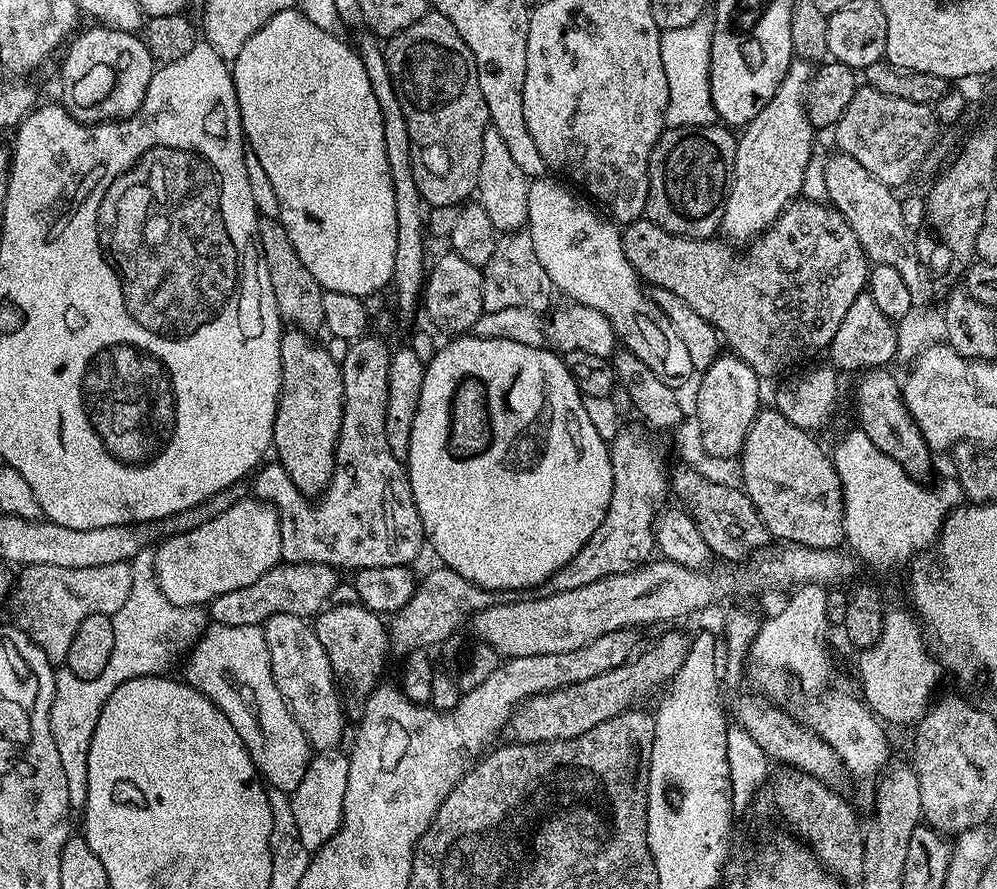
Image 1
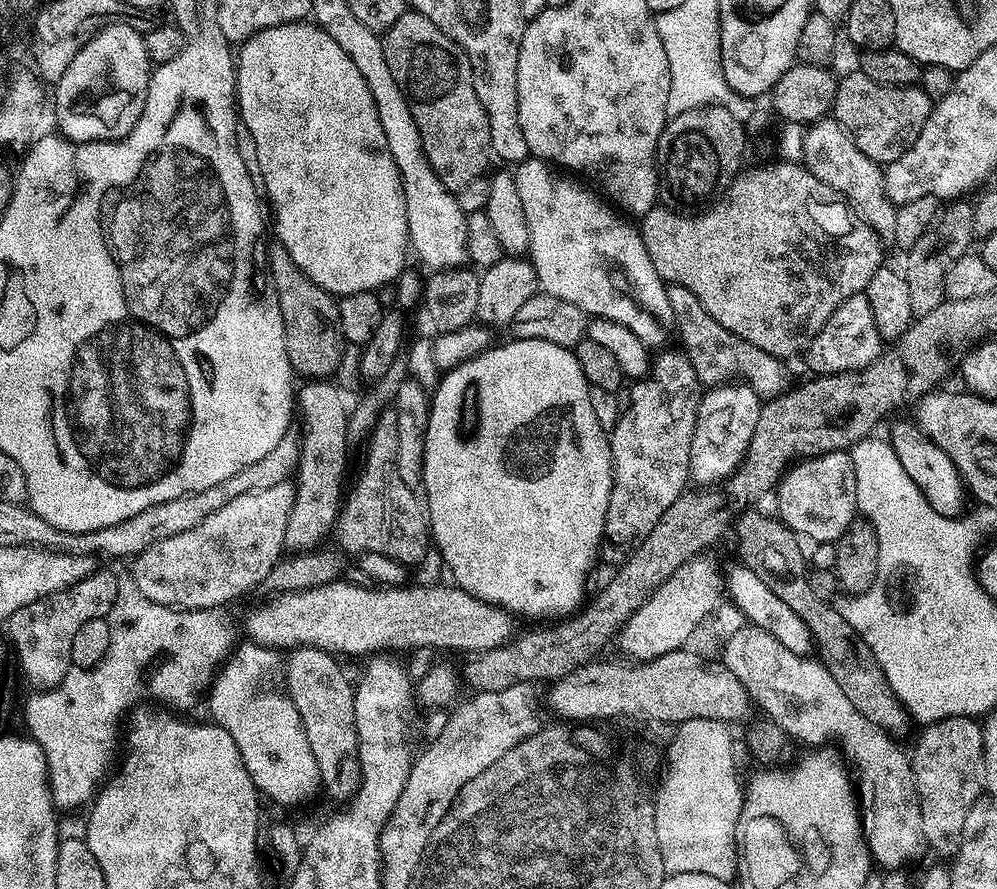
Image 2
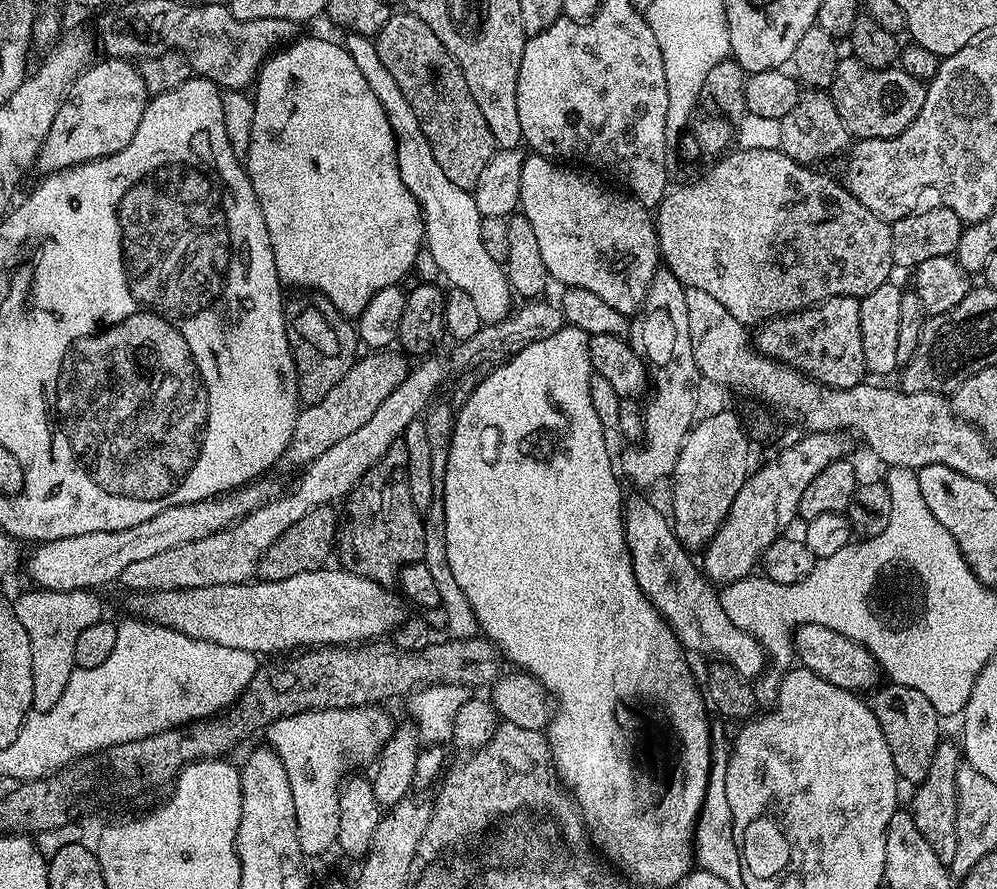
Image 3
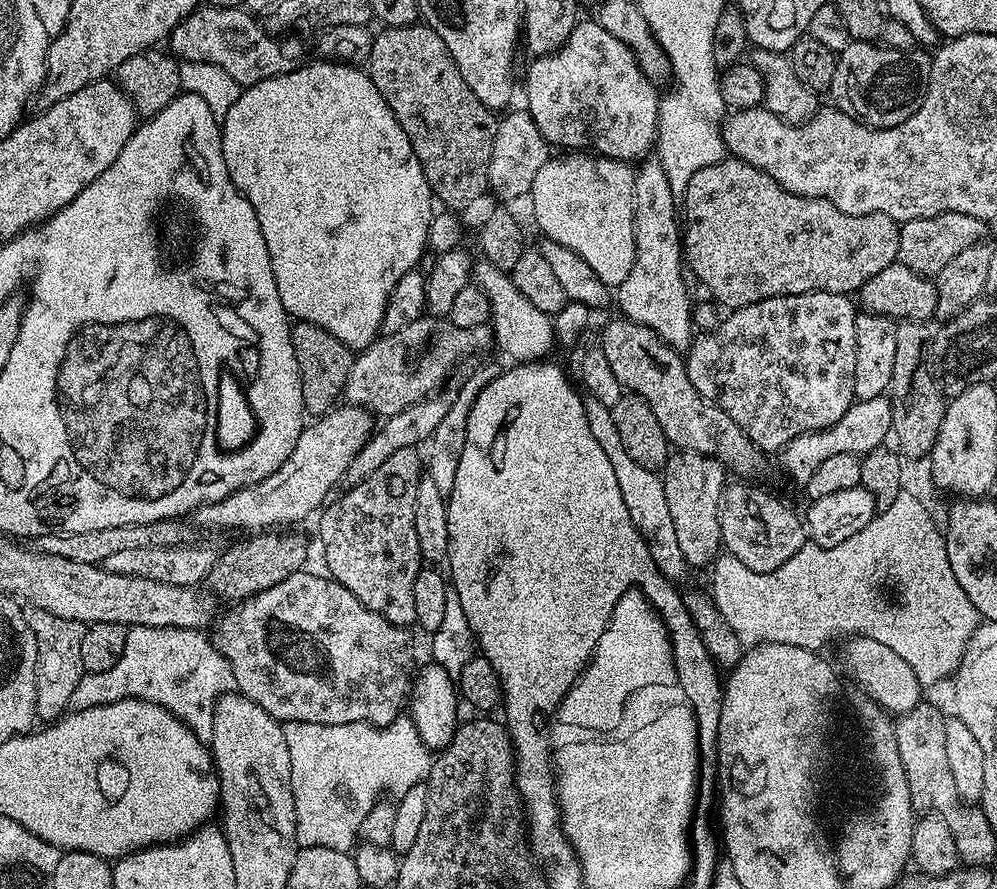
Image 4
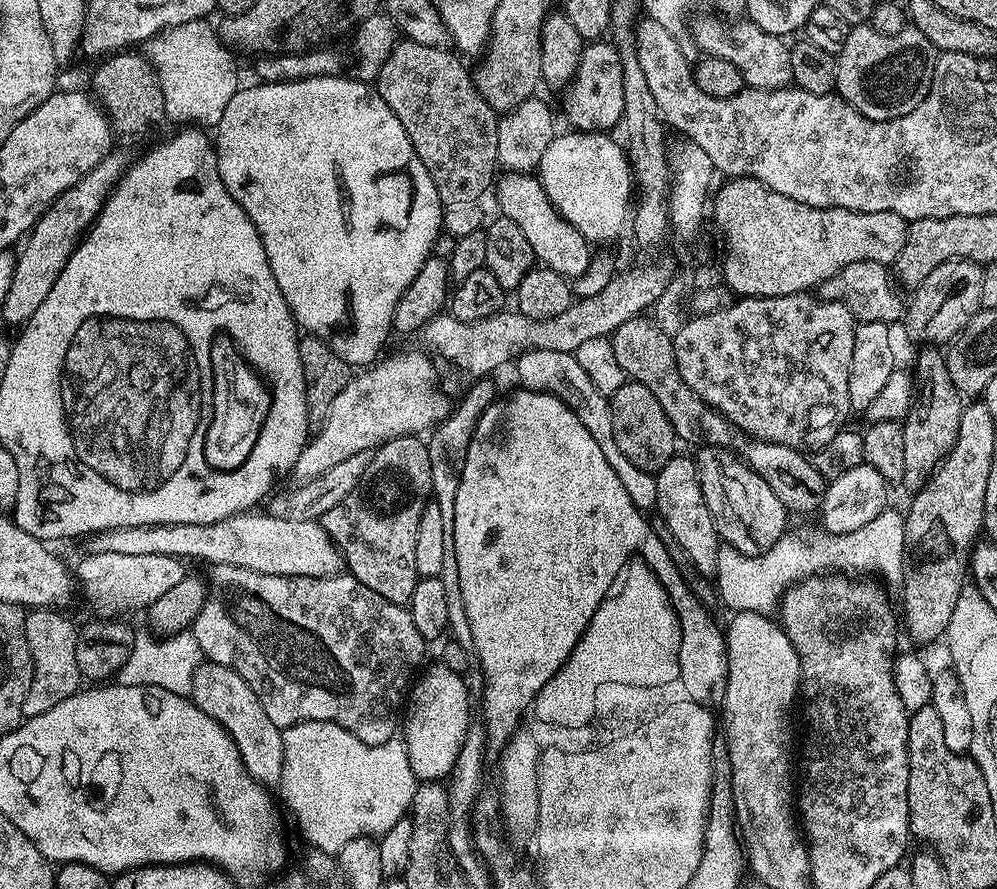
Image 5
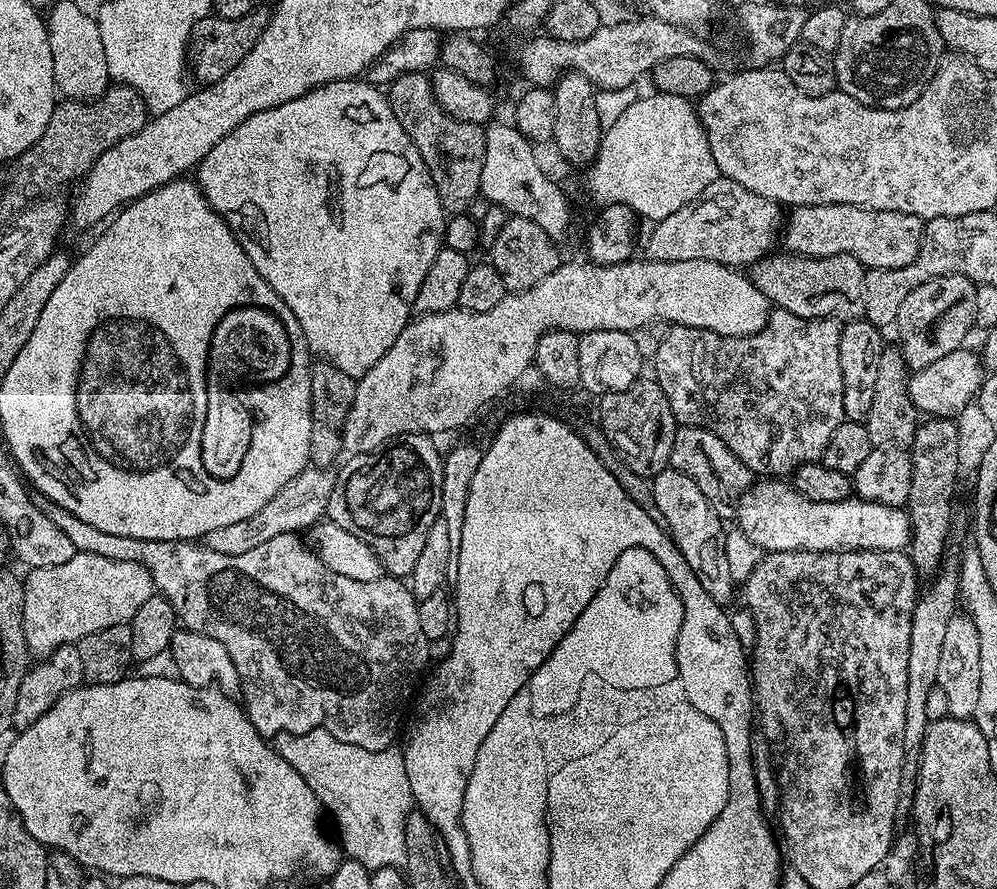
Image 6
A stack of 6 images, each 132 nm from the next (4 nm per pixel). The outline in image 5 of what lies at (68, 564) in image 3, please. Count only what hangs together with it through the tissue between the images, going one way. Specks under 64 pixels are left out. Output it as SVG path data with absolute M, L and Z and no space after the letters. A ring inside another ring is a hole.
M404 352L383 360L357 371L348 381L346 390L334 398L323 428L304 445L298 458L295 471L301 472L301 477L320 476L330 470L330 466L354 458L354 454L371 453L399 436L427 433L447 419L450 411L447 394L424 384L424 372L430 371L432 364L422 353Z

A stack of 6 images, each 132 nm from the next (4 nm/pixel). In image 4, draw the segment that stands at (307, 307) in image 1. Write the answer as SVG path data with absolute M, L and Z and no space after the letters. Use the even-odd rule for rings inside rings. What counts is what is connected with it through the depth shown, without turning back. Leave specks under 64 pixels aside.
M296 322L292 324L292 345L298 358L298 374L302 378L302 402L309 417L319 418L337 407L346 378L352 369L353 349L347 348L334 334L322 330L322 326Z

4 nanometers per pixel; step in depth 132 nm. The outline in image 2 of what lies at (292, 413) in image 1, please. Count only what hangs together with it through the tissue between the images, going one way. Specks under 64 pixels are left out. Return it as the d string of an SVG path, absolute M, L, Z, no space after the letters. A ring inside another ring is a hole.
M308 382L298 392L298 412L304 415L304 428L302 427L302 451L298 471L295 473L296 501L290 510L290 518L286 522L285 549L292 554L301 554L319 549L320 544L328 536L328 531L335 529L342 507L342 492L340 496L340 483L344 480L344 470L348 466L348 416L350 404L344 401L344 392L336 382Z

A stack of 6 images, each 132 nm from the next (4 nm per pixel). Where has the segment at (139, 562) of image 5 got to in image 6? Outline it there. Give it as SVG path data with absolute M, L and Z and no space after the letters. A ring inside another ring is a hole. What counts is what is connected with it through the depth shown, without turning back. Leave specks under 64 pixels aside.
M77 552L70 562L62 562L62 566L46 566L34 568L23 577L24 585L24 637L28 643L29 653L33 657L43 658L51 654L55 648L64 644L76 644L86 634L94 634L94 630L106 630L106 626L130 622L142 602L146 602L154 594L152 579L138 562L122 562L112 558L102 558L99 554Z

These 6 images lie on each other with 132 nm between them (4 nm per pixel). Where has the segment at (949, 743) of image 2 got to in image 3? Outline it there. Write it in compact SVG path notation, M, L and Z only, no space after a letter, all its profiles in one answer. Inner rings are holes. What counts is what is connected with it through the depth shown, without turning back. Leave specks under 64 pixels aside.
M942 742L934 750L934 758L930 762L930 770L926 778L915 785L910 811L922 838L930 842L930 850L938 854L938 858L946 866L954 862L954 854L958 850L958 834L956 833L956 775L962 763L962 748L959 743Z

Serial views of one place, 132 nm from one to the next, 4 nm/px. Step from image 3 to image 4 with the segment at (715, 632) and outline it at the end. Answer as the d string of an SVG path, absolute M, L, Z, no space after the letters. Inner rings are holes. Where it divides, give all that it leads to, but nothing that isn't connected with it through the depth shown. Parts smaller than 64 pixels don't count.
M588 398L584 401L584 409L586 410L586 422L590 422L590 430L598 442L598 446L602 446L602 450L606 450L606 458L610 458L610 466L614 466L614 475L618 478L618 490L622 490L622 502L626 502L630 522L634 522L638 534L646 542L661 574L668 580L681 582L680 580L686 579L688 572L690 573L690 566L686 562L686 558L682 558L682 550L678 546L678 537L674 531L674 522L670 518L661 473L659 471L651 472L645 467L638 466L626 454L610 408L602 406L602 402Z

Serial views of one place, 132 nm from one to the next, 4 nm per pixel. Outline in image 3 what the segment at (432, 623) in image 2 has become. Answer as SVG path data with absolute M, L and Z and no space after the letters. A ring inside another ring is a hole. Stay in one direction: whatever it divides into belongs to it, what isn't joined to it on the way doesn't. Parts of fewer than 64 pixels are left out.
M335 567L315 568L312 572L294 574L294 578L281 580L260 580L243 584L219 584L186 590L136 594L131 597L132 608L136 611L133 613L137 617L152 621L153 624L173 628L202 642L214 642L218 646L230 646L234 650L246 650L257 654L284 654L289 650L304 650L309 646L359 646L365 642L379 641L387 637L384 636L387 632L395 633L406 619L405 601L385 585L370 578L362 578L343 567Z

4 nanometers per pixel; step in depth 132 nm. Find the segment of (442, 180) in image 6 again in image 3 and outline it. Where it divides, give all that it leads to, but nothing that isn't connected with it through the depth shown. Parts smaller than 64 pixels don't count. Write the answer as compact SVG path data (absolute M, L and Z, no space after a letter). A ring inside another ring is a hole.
M403 11L391 16L374 38L378 58L382 58L386 70L390 70L402 94L406 94L406 102L410 102L414 114L418 114L418 126L422 126L422 134L426 134L426 142L430 142L430 150L434 150L438 166L442 166L442 174L446 174L454 186L475 189L478 178L482 178L482 170L486 170L490 158L498 150L490 134L490 126L486 126L486 118L482 118L482 110L478 110L478 102L474 102L474 94L470 94L470 86L466 86L466 78L462 78L458 62L450 50L438 42L438 34L434 34L434 30L430 30L430 26L412 15L411 11Z

